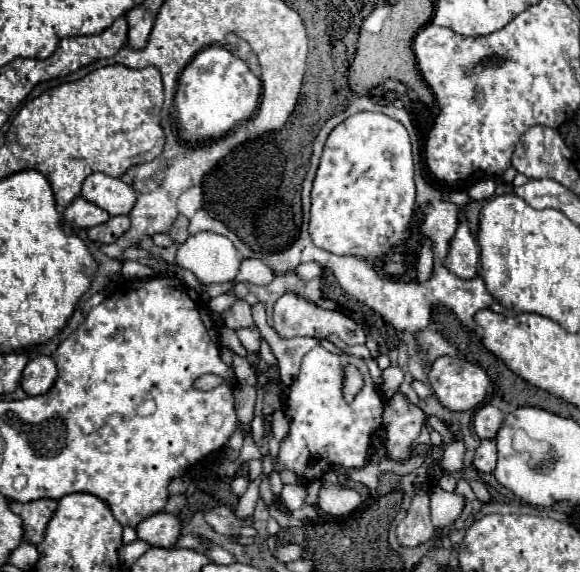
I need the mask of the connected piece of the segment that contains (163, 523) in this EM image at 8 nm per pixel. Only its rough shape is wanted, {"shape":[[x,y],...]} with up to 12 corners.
{"shape":[[158,512],[136,526],[138,538],[158,548],[174,548],[182,524]]}

